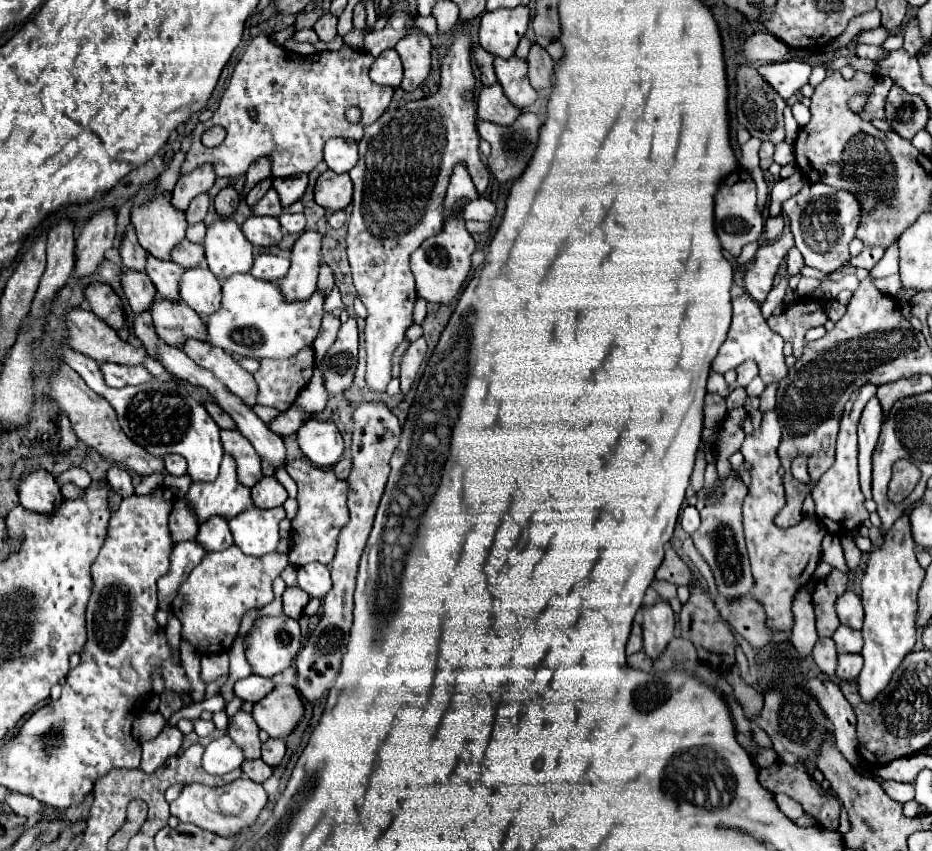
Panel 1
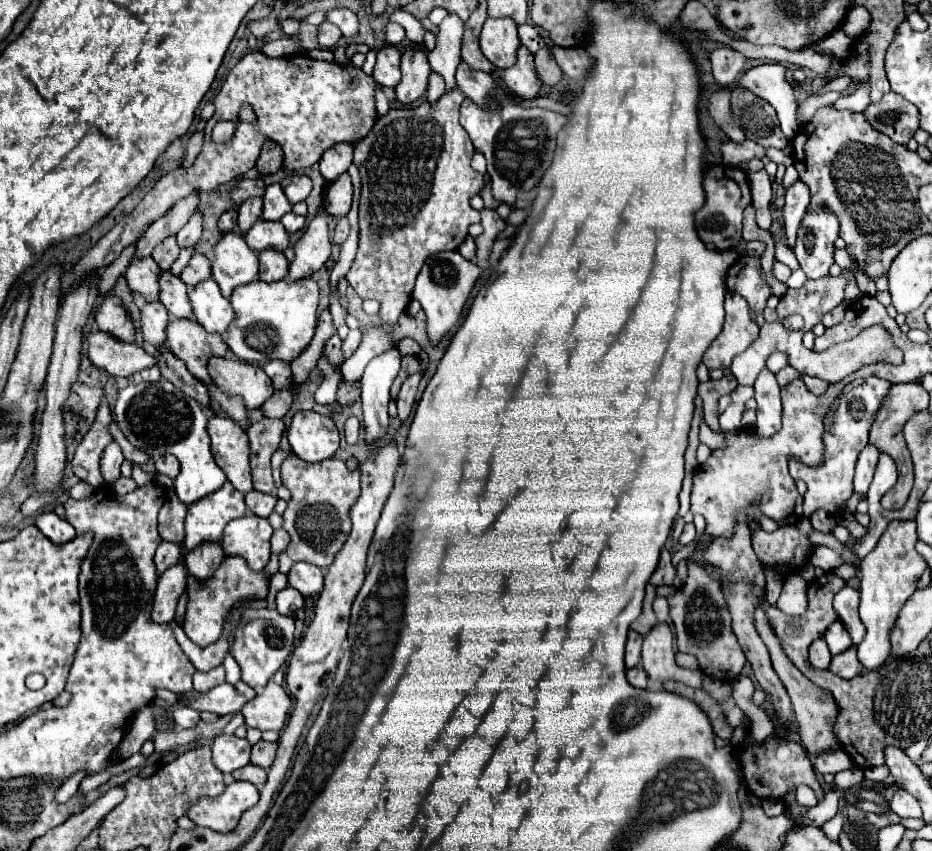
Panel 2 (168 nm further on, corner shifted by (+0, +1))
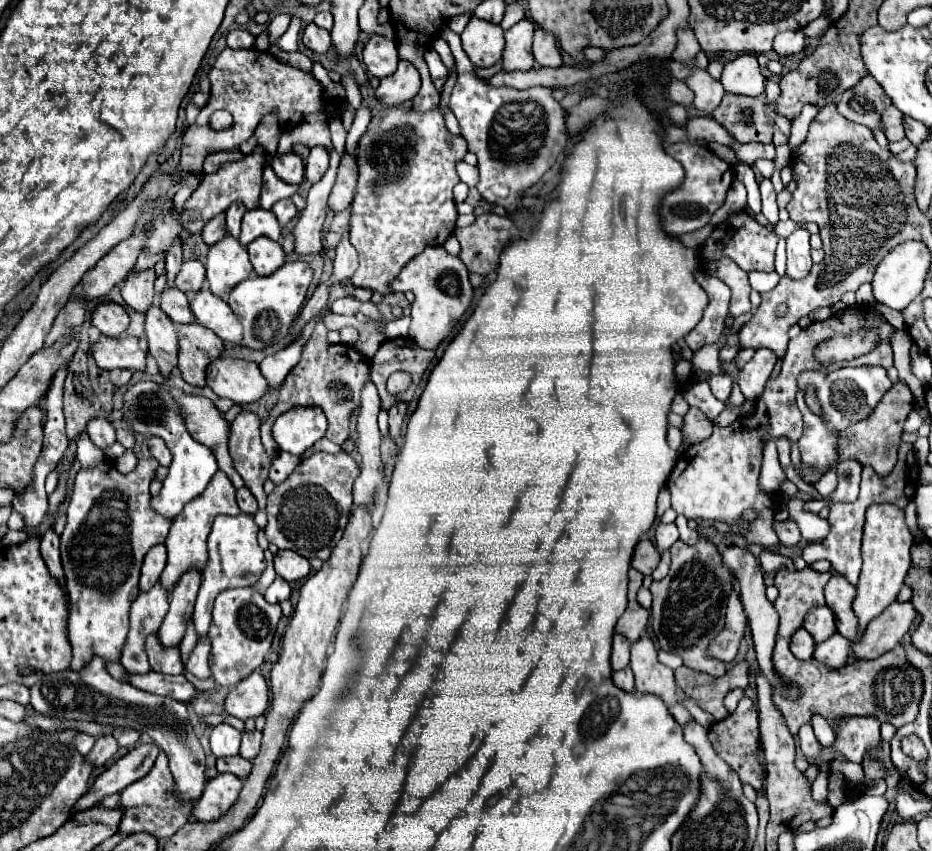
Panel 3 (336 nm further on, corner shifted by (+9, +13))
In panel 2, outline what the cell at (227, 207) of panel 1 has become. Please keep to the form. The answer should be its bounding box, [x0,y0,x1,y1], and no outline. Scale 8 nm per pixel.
[219,210,237,234]

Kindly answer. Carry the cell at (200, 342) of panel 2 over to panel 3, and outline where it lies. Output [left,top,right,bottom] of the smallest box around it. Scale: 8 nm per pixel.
[176,322,224,386]

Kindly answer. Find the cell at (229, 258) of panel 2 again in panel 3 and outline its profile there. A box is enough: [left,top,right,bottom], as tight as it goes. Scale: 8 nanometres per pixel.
[206,234,252,298]

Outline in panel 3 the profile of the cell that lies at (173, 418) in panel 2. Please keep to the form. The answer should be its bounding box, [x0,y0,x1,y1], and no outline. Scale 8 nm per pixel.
[124,380,218,518]

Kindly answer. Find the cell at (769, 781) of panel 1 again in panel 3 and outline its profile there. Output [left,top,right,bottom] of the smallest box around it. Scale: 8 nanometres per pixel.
[710,698,766,790]

